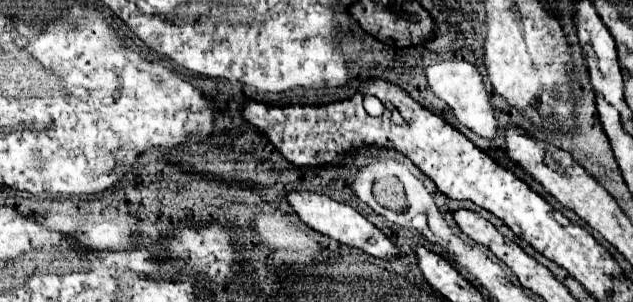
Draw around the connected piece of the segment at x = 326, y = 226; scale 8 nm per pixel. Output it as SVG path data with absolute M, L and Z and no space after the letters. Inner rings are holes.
M289 191L287 201L305 225L309 225L311 229L315 229L323 235L337 239L339 243L345 243L349 247L357 247L357 249L361 249L373 257L381 257L381 259L389 259L399 253L397 247L373 223L369 223L361 213L357 213L355 209L351 209L345 203L339 203L327 195L313 193L313 191Z

